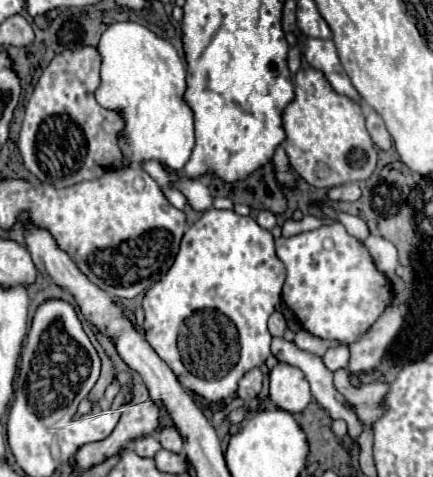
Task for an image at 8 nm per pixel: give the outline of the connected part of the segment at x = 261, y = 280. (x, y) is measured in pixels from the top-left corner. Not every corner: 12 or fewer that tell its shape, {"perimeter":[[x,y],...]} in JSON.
{"perimeter":[[209,208],[143,298],[145,338],[209,402],[271,356],[285,268]]}

